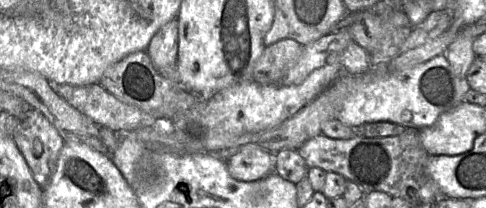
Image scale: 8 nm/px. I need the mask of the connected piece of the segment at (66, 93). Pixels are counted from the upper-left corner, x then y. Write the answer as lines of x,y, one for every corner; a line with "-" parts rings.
100,84
54,85
56,93
75,109
92,119
99,127
112,131
135,131
152,126
158,117
126,104

